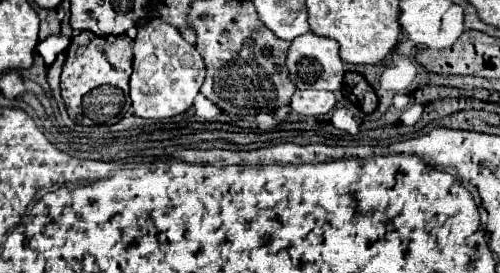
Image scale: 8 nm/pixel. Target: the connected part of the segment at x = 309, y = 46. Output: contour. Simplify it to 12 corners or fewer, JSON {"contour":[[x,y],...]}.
{"contour":[[297,36],[287,54],[301,90],[339,90],[345,62],[337,40]]}

